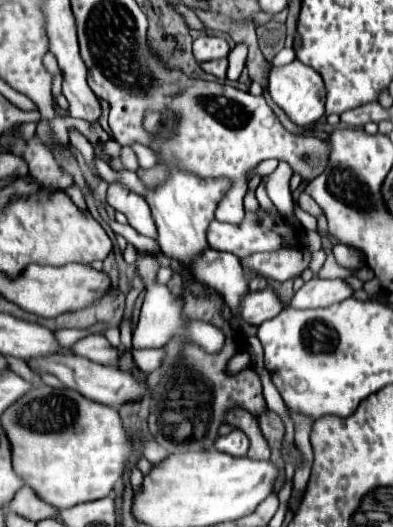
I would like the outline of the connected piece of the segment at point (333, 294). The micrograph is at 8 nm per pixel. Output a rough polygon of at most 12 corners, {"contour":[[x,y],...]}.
{"contour":[[315,276],[295,292],[291,308],[327,308],[351,296],[345,280]]}

